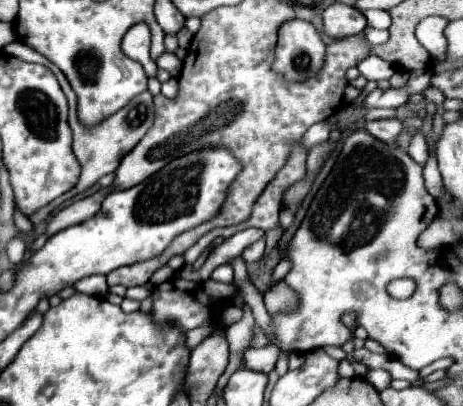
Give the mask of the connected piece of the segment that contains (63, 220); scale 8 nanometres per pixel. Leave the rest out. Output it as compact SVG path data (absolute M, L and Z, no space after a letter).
M102 188L102 190L94 192L92 196L86 196L82 200L76 200L68 208L60 210L54 216L54 220L48 224L48 236L56 234L56 232L60 232L60 230L64 230L68 226L74 226L74 224L80 224L80 222L92 218L100 210L100 202L102 202L102 198L106 194L108 194L108 188Z

